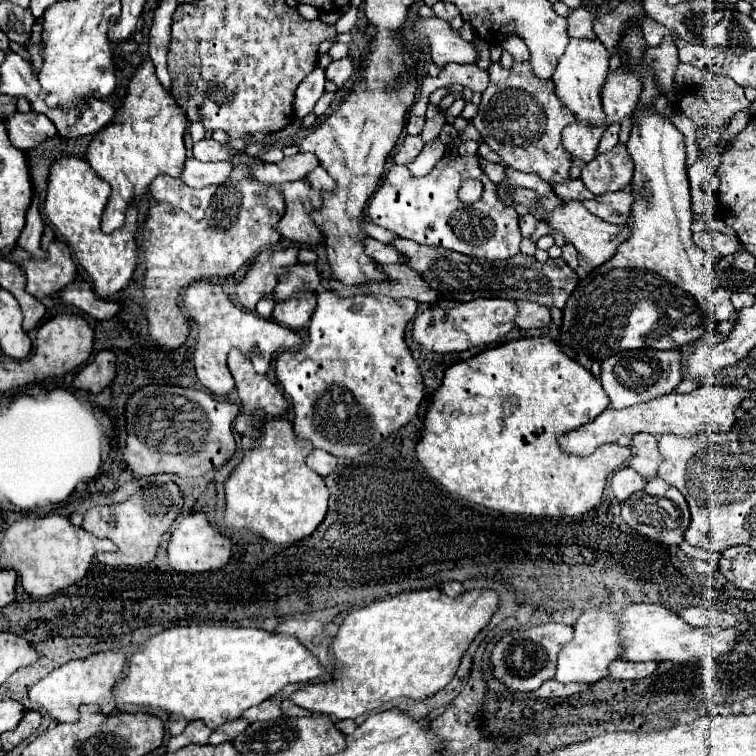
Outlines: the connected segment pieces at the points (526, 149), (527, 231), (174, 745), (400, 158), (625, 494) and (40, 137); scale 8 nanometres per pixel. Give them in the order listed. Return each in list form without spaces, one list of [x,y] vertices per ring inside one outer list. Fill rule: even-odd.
[[[496,61],[490,65],[488,75],[490,83],[482,93],[480,111],[472,119],[480,137],[502,157],[506,167],[514,167],[524,173],[538,173],[548,183],[570,179],[568,171],[572,157],[562,145],[560,133],[566,125],[574,123],[576,117],[556,99],[552,79],[536,77],[528,61],[516,61],[510,69],[504,69],[502,63]]]
[[[526,214],[520,217],[519,227],[523,238],[530,238],[536,228],[537,220],[531,215]]]
[[[192,721],[186,725],[186,729],[176,735],[176,737],[170,737],[168,745],[166,745],[166,751],[176,751],[180,747],[186,747],[190,743],[198,743],[198,745],[206,745],[208,743],[208,737],[210,737],[210,729],[202,723],[202,721]]]
[[[406,135],[404,141],[402,141],[402,145],[400,145],[398,151],[396,151],[394,163],[396,163],[396,165],[408,165],[408,163],[412,163],[412,161],[420,155],[422,147],[424,147],[424,143],[422,143],[420,137],[410,137],[410,135]]]
[[[624,467],[624,469],[616,471],[616,473],[612,475],[612,481],[610,481],[610,489],[612,489],[612,493],[614,493],[614,497],[616,497],[618,501],[628,499],[632,493],[644,489],[644,485],[646,485],[646,479],[640,477],[640,475],[638,475],[636,471],[632,471],[630,467]]]
[[[14,111],[8,117],[6,125],[8,125],[8,135],[10,135],[12,145],[22,151],[34,149],[42,141],[56,135],[54,123],[48,121],[46,115],[36,113],[36,111],[28,111],[28,113]]]

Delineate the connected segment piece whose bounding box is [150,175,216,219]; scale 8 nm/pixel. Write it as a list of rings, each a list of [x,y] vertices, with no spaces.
[[[158,175],[150,185],[150,193],[158,203],[170,203],[172,207],[188,213],[192,219],[202,219],[206,207],[216,193],[216,187],[212,185],[206,189],[192,189],[182,183],[182,179]]]

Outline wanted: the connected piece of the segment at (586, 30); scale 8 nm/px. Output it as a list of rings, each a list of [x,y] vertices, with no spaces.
[[[584,7],[570,9],[570,13],[566,15],[566,21],[568,21],[568,35],[570,35],[570,37],[596,39],[594,31],[592,31],[592,21],[594,21],[594,15],[592,15],[590,11],[586,11]]]

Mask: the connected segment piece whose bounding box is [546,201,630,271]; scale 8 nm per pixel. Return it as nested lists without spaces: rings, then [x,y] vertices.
[[[564,201],[560,207],[556,207],[554,211],[548,213],[546,223],[550,229],[558,231],[566,239],[566,243],[572,243],[578,249],[578,261],[584,271],[592,271],[592,269],[600,267],[602,263],[606,263],[608,259],[612,259],[618,245],[622,241],[626,241],[630,235],[630,229],[626,225],[612,225],[612,223],[592,215],[580,201]]]

